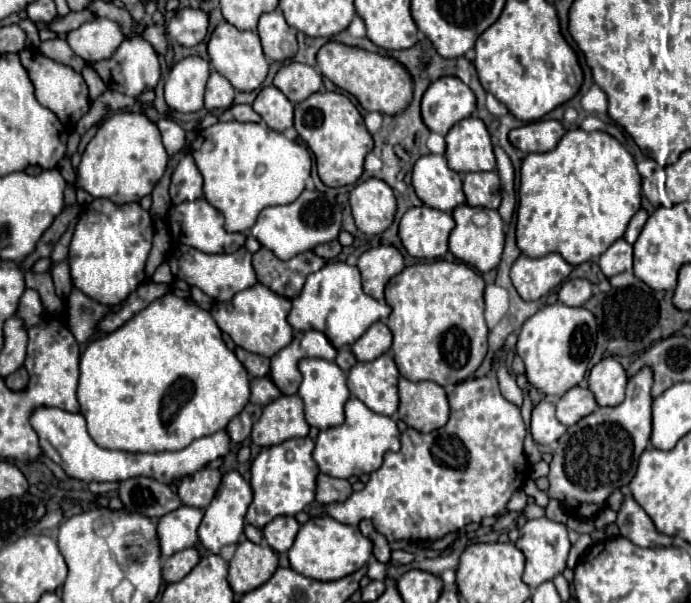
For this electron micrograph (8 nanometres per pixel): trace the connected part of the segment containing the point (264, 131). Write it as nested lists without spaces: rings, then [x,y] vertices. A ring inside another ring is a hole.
[[[217,122],[197,132],[189,154],[203,174],[203,196],[213,208],[223,212],[227,232],[251,230],[263,208],[291,204],[305,190],[305,180],[311,172],[309,150],[263,122]]]

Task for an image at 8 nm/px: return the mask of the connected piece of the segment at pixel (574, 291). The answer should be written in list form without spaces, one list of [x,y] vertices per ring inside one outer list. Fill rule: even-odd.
[[[585,278],[567,280],[559,290],[559,300],[571,306],[583,306],[591,296],[593,296],[593,284]]]

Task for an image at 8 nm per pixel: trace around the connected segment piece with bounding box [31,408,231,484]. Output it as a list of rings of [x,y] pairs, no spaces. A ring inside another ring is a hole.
[[[37,408],[31,414],[31,426],[39,434],[39,442],[43,454],[47,454],[55,464],[59,464],[67,476],[83,480],[83,482],[121,482],[135,476],[147,476],[159,480],[163,484],[171,484],[173,480],[191,476],[201,470],[209,462],[223,458],[231,452],[231,438],[227,430],[219,430],[215,434],[193,440],[187,448],[177,452],[159,452],[159,454],[131,454],[121,450],[107,450],[93,442],[85,428],[85,418],[81,414],[63,412],[59,408]]]

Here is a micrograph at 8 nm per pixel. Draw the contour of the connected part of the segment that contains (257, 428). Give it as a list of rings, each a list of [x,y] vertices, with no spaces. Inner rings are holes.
[[[279,396],[263,408],[261,418],[255,422],[251,440],[253,444],[267,448],[281,444],[289,438],[303,438],[309,434],[309,424],[303,416],[303,400],[293,396]]]

